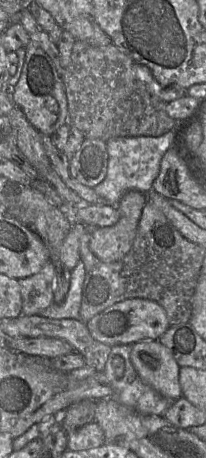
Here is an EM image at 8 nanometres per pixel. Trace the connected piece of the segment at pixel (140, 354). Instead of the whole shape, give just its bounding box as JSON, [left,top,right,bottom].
[130,340,182,401]

